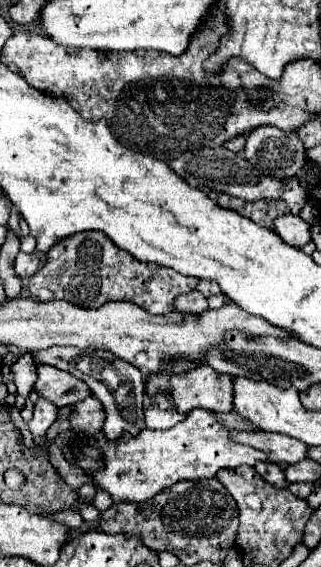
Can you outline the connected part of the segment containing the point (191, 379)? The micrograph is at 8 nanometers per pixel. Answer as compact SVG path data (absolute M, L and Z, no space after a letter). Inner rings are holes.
M198 363L196 367L184 371L184 373L150 373L144 381L144 391L150 399L154 399L158 393L174 401L176 409L182 413L188 413L196 407L210 409L216 413L230 413L232 411L232 377L220 375L214 369L210 369L206 363Z

